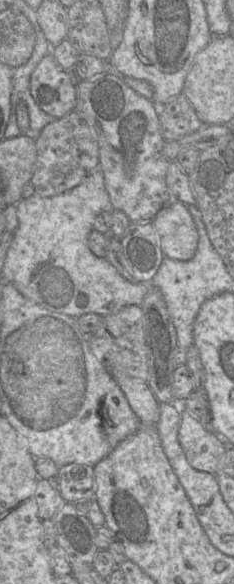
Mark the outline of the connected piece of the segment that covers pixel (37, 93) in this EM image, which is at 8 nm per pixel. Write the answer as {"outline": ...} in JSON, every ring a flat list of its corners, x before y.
{"outline":[[49,53,31,75,30,93,41,110,59,119,75,110,78,81,73,70,62,69]]}

